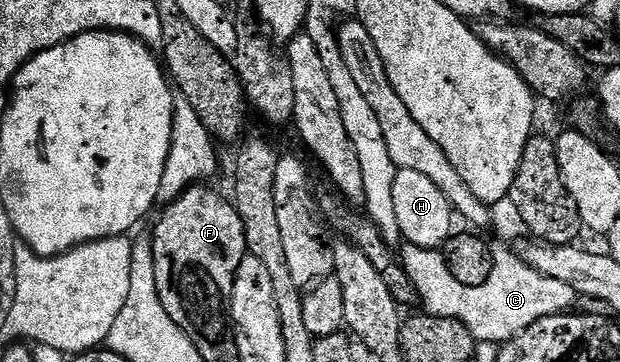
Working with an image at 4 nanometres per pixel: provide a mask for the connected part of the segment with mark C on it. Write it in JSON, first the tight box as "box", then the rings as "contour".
{"box":[398,244,578,342],"contour":[[[405,244],[399,250],[398,257],[410,283],[414,283],[419,304],[424,304],[423,312],[429,317],[458,319],[476,336],[477,342],[509,341],[526,327],[538,323],[538,319],[569,312],[575,306],[578,296],[566,283],[540,274],[511,248],[495,254],[493,271],[486,283],[467,289],[460,289],[460,284],[456,285],[458,279],[454,279],[450,273],[443,252]]]}

